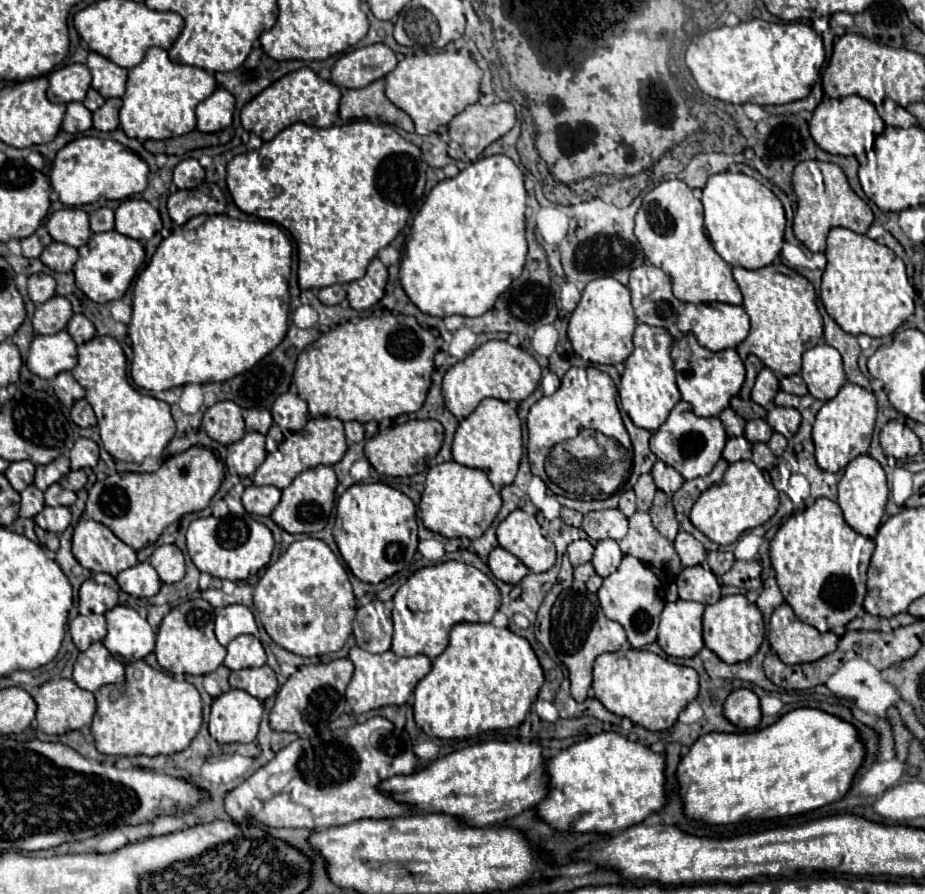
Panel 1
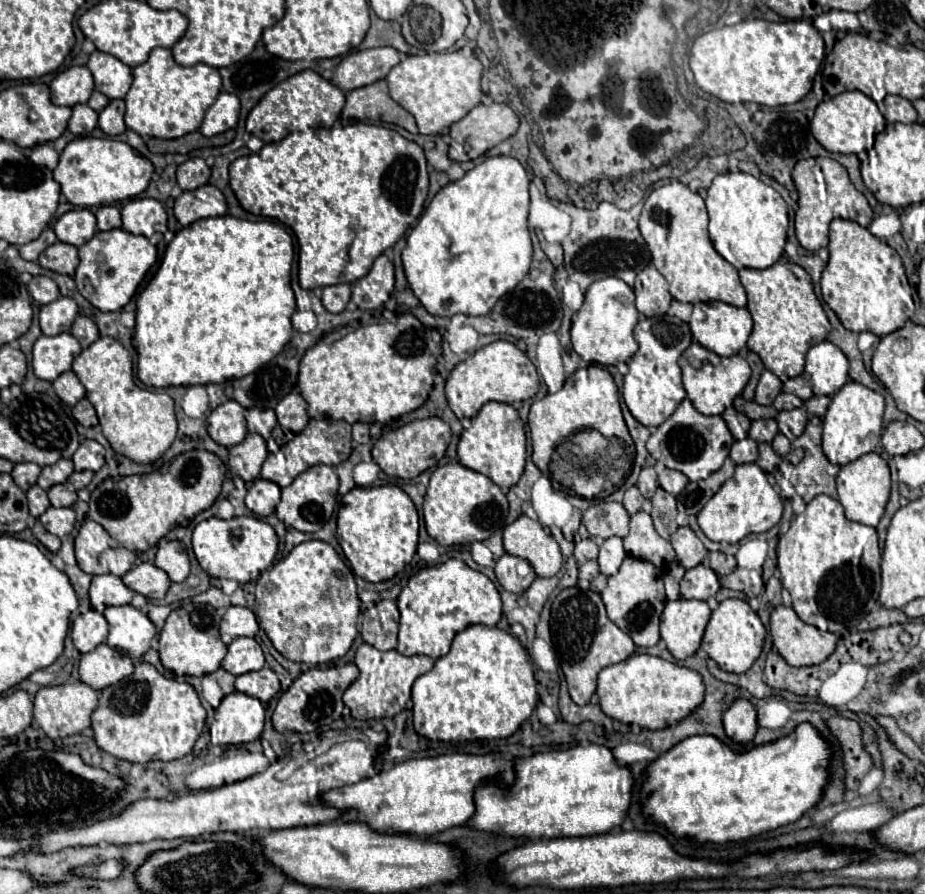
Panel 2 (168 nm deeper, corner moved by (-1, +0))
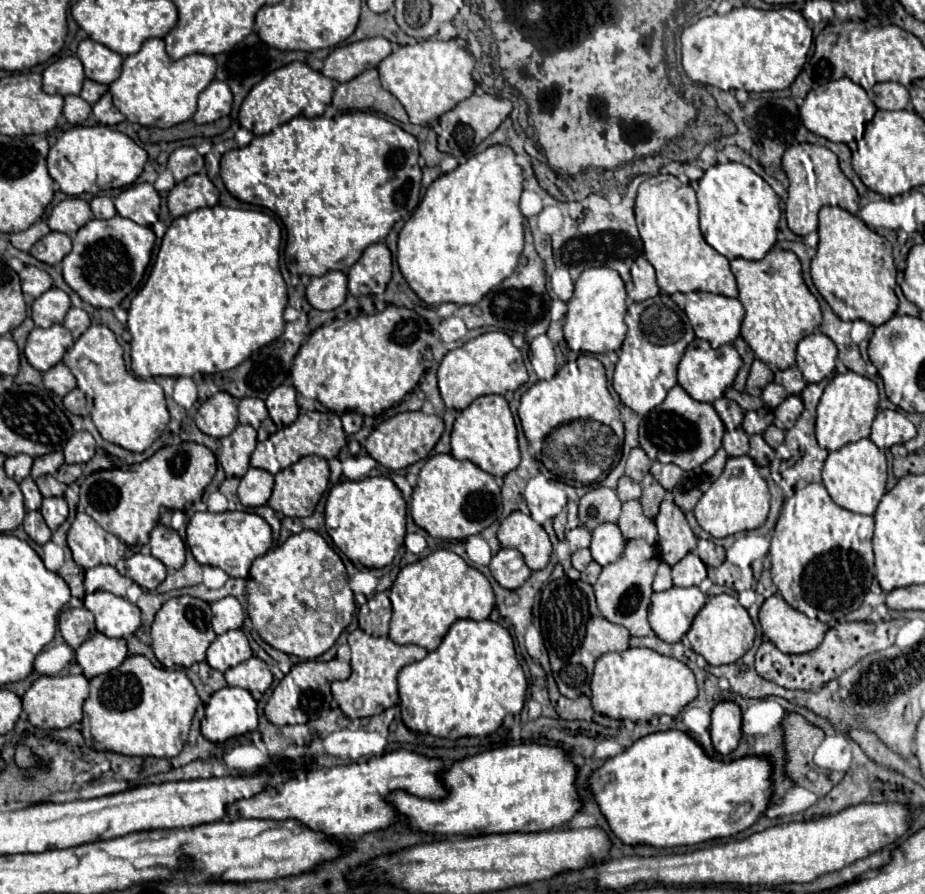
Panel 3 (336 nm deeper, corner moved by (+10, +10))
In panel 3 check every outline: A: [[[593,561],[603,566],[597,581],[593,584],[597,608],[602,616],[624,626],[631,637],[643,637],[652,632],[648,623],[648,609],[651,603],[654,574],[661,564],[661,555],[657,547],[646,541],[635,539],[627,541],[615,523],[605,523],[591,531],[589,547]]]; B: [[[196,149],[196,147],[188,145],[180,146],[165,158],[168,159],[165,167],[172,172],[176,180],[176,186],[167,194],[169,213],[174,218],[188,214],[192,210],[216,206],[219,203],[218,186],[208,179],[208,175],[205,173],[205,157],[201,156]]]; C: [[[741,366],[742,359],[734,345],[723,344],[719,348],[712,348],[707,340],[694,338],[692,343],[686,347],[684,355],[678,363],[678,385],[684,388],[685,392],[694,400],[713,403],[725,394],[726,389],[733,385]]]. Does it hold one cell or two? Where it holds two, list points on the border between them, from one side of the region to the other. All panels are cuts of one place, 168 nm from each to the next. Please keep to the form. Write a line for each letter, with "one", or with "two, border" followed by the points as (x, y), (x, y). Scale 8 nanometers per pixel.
A: two, border (627, 541), (619, 557), (603, 567)
B: two, border (204, 171), (189, 175), (176, 183)
C: one

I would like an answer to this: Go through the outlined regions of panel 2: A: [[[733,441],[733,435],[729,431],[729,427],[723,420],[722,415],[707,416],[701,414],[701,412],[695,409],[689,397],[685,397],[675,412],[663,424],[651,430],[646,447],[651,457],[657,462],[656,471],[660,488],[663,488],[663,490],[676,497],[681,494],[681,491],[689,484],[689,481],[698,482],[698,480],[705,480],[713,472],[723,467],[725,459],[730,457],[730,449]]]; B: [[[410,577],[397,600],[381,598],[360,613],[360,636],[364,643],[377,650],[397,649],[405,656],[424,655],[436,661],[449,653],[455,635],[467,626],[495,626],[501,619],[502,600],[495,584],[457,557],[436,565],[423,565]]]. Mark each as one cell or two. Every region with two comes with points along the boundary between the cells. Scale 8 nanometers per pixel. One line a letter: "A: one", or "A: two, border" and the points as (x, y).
A: two, border (657, 463), (661, 462), (668, 468), (677, 469), (689, 480)
B: two, border (396, 600), (399, 613), (397, 648)

